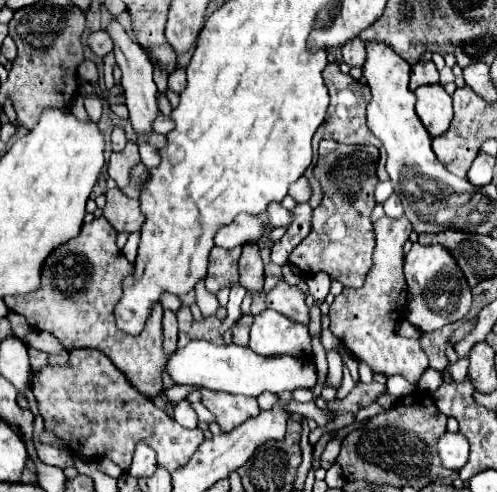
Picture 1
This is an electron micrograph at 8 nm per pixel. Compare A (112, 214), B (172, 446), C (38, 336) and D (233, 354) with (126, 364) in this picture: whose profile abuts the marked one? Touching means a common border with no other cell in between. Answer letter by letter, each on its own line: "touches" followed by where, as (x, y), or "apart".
A: touches (110, 223)
B: touches (116, 367)
C: touches (52, 335)
D: touches (163, 365)

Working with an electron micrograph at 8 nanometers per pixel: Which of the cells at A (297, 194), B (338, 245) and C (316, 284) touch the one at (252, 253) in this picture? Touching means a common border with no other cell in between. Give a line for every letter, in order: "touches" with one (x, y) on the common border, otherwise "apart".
A: apart
B: apart
C: apart

